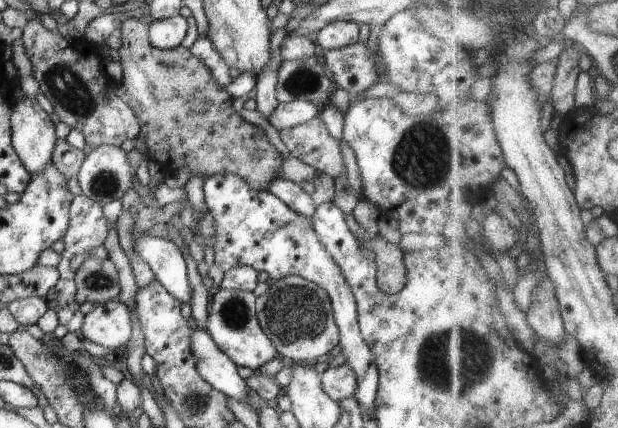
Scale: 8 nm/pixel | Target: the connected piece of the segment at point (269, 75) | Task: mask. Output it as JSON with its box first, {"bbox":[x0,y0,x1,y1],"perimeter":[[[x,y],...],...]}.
{"bbox":[255,28,289,118],"perimeter":[[[284,28],[273,29],[271,33],[271,60],[256,78],[257,94],[255,94],[256,110],[259,114],[269,118],[275,107],[280,103],[276,97],[277,71],[284,61],[280,53],[280,44],[289,34]]]}

